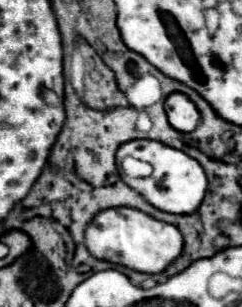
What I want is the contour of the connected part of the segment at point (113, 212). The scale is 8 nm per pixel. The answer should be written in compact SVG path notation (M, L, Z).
M131 207L105 209L95 215L93 223L97 225L97 229L91 229L91 225L87 227L85 245L89 253L97 259L125 265L141 273L161 273L183 253L181 231L175 225L157 221L139 209Z

